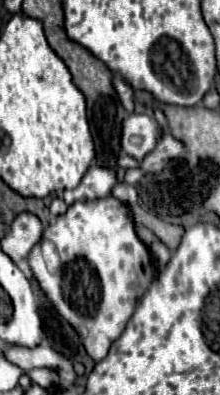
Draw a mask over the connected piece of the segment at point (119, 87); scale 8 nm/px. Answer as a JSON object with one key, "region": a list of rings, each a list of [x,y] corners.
{"region":[[[116,77],[114,79],[114,87],[118,91],[118,97],[120,97],[124,109],[128,113],[134,113],[134,87],[124,77]]]}

